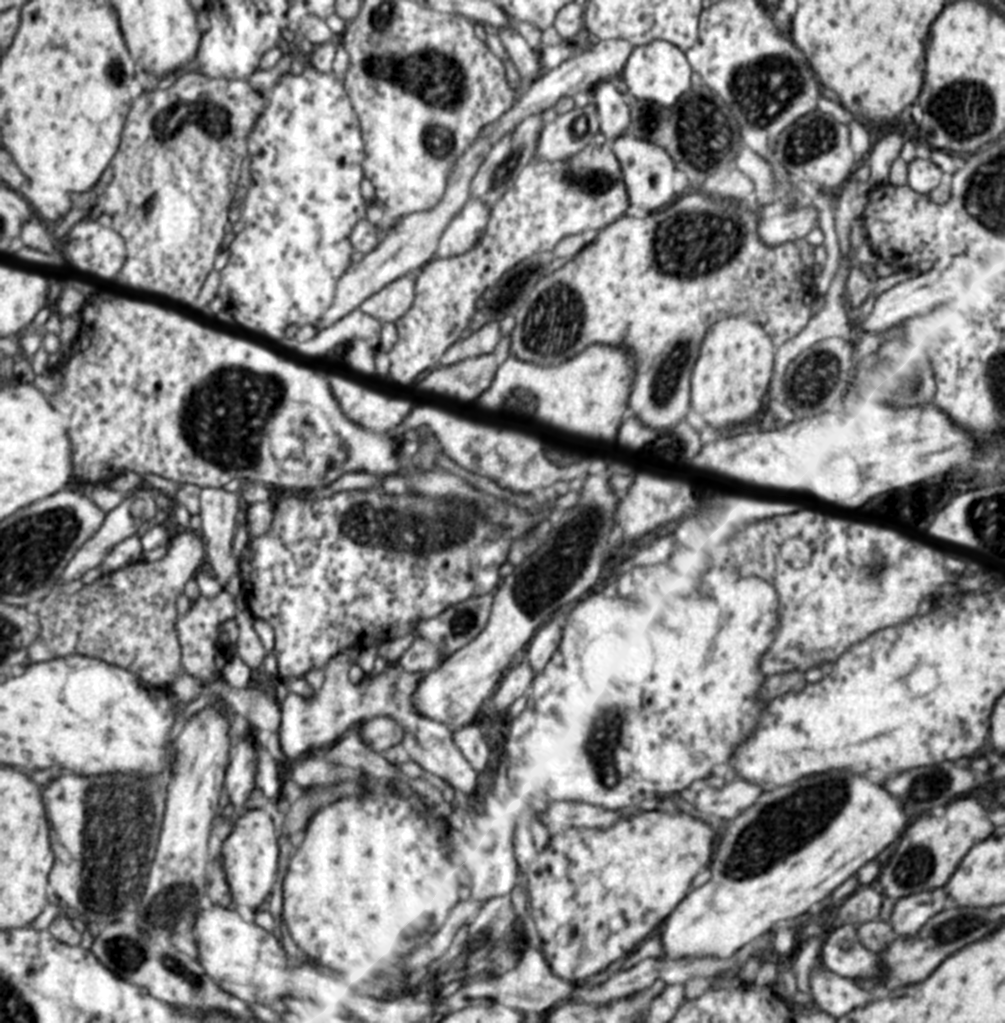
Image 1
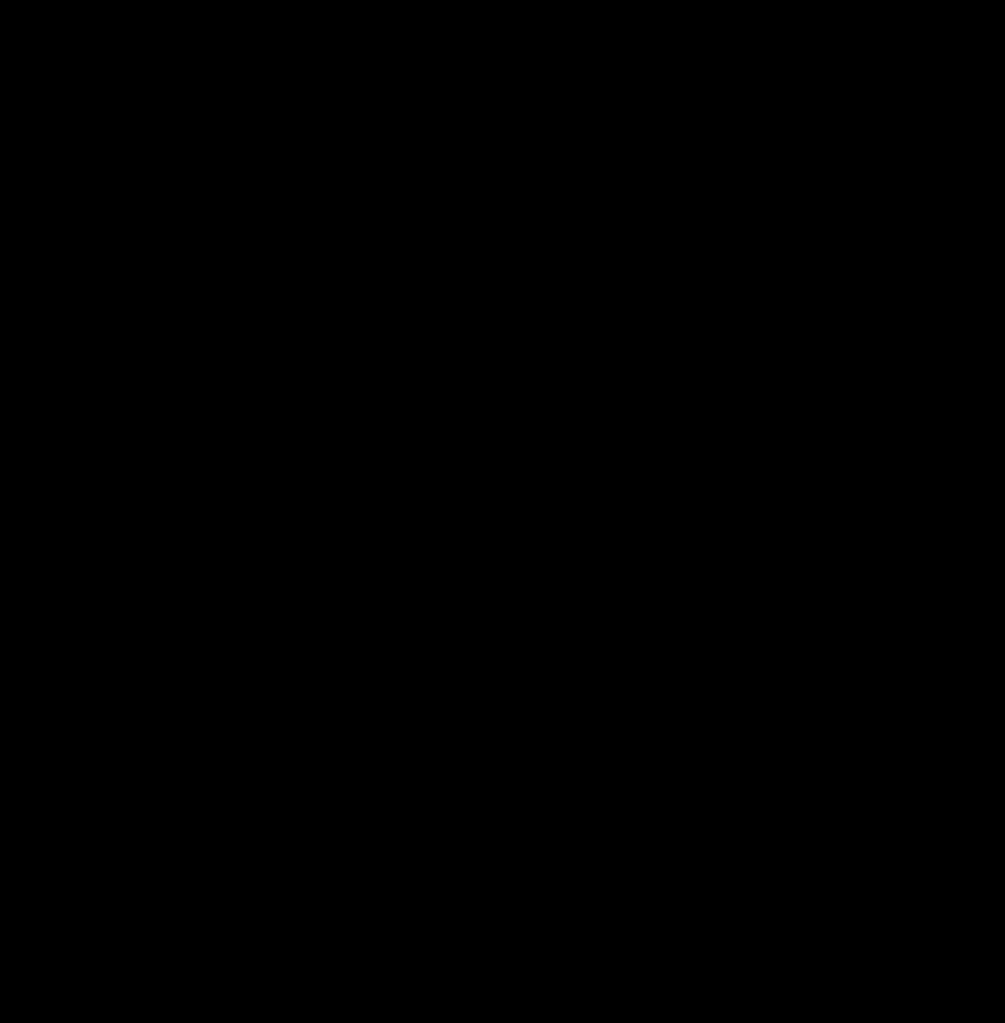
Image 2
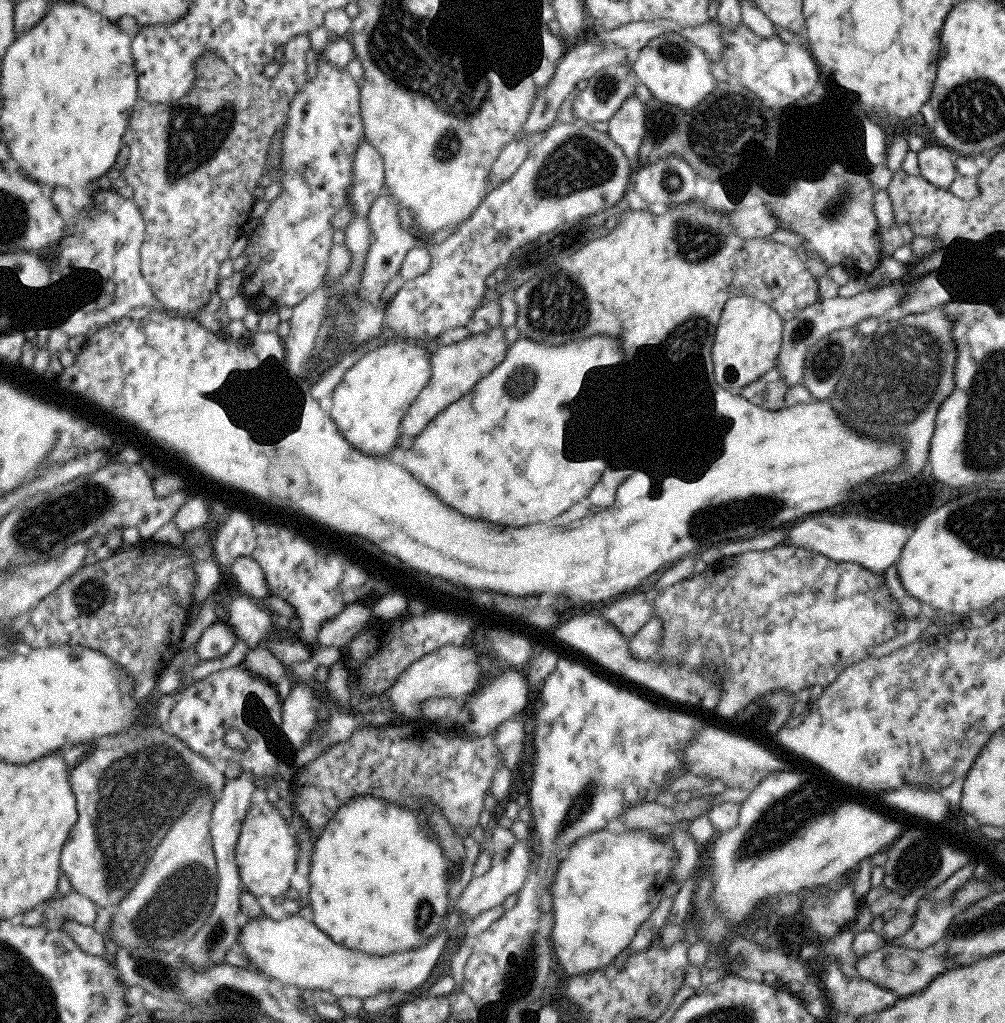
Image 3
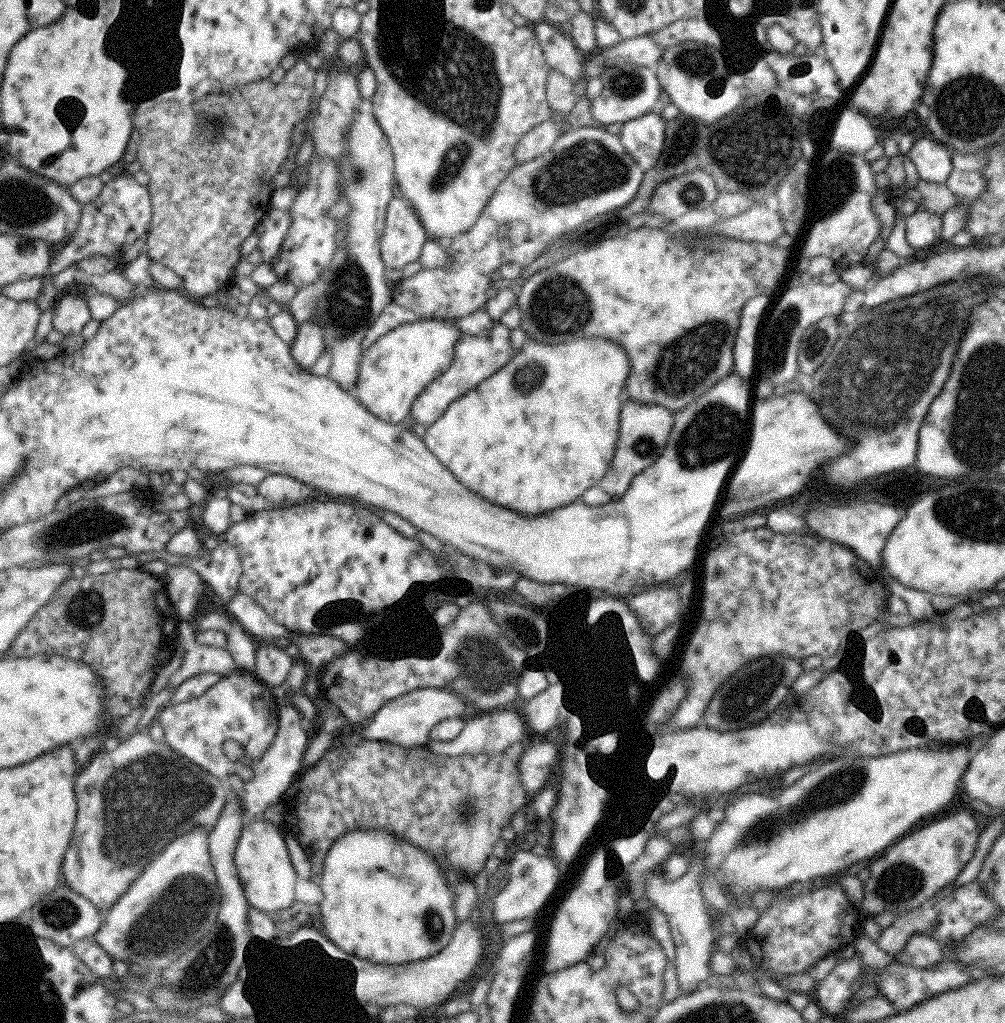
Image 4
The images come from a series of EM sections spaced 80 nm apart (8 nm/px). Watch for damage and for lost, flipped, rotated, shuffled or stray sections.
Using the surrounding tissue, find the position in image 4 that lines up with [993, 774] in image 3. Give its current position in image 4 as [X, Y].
[997, 752]

